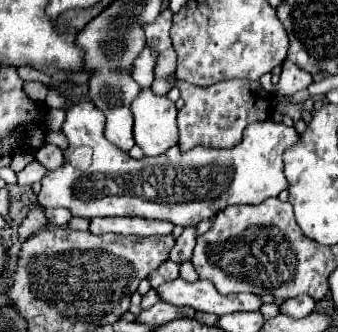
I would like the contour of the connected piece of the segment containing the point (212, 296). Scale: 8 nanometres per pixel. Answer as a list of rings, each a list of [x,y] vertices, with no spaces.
[[[177,278],[173,282],[165,282],[157,288],[161,300],[173,306],[191,306],[201,312],[211,312],[217,316],[241,312],[241,310],[259,310],[263,306],[259,296],[253,294],[233,294],[221,296],[217,288],[213,288],[211,280],[187,282]]]

